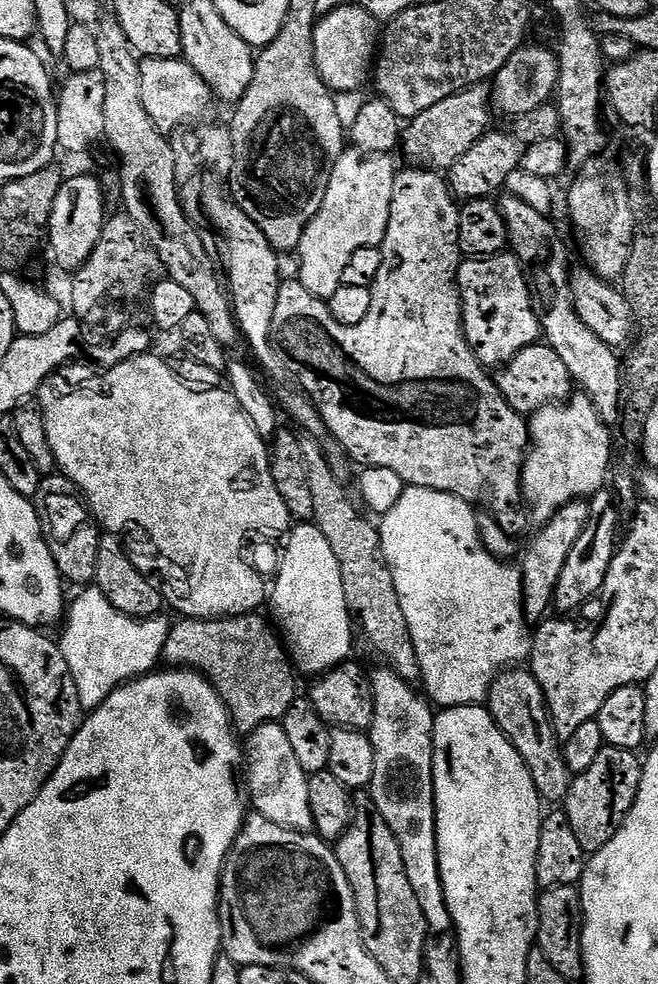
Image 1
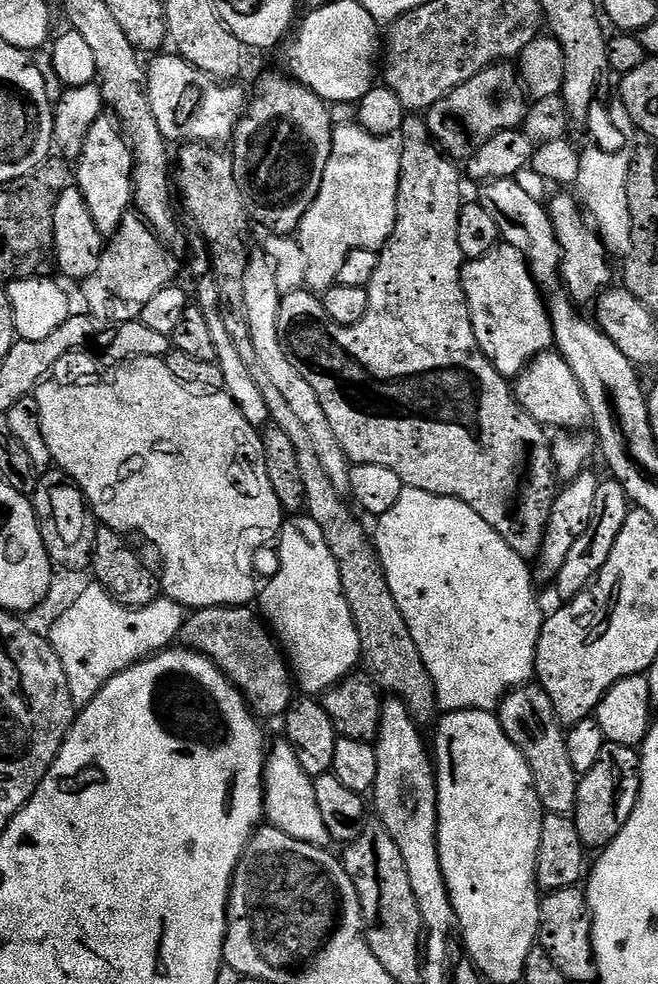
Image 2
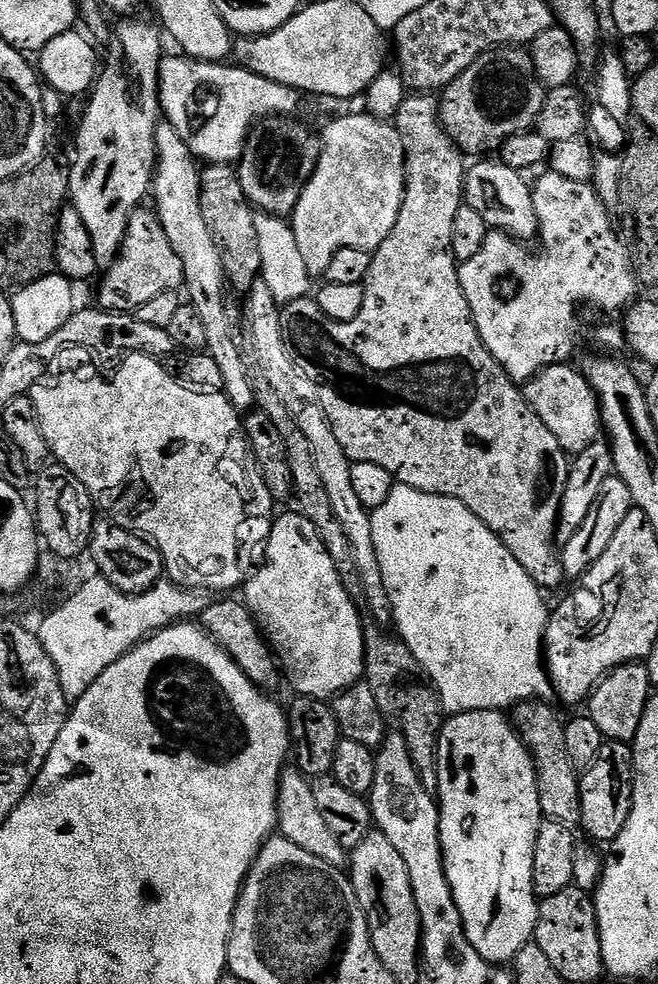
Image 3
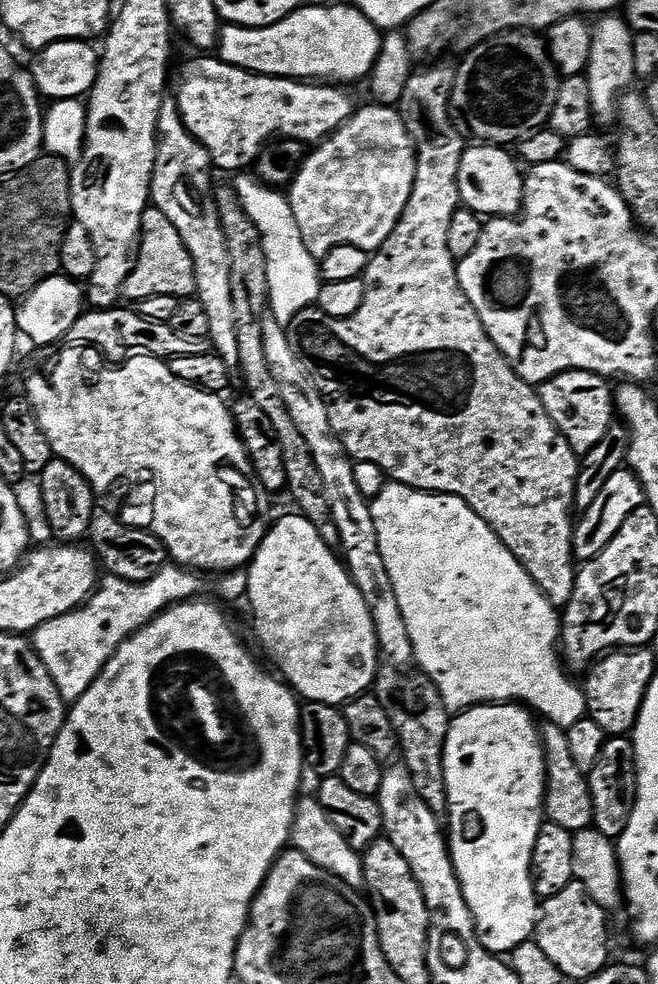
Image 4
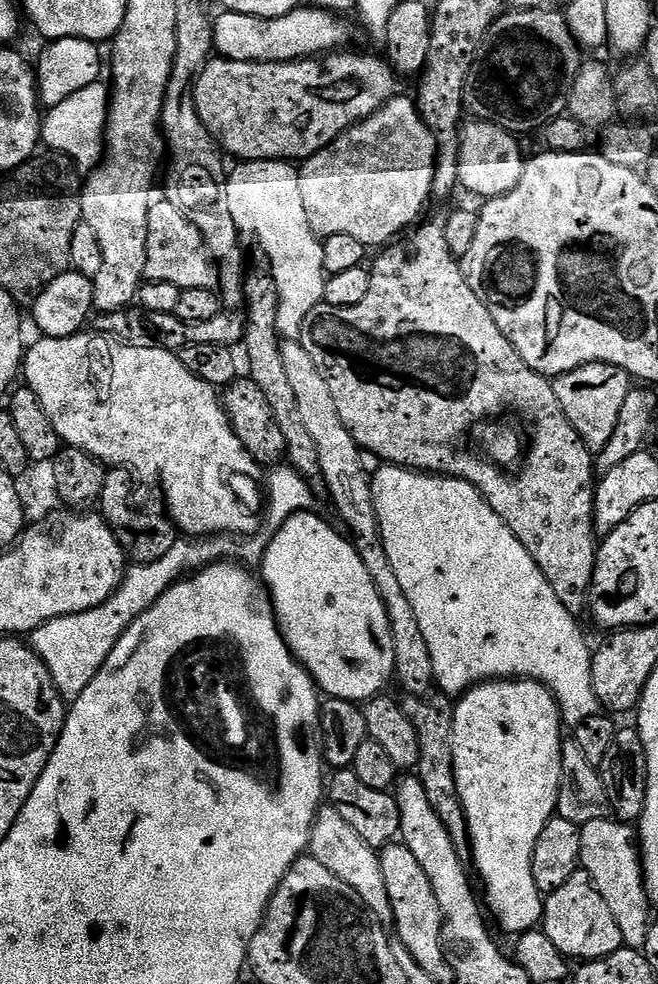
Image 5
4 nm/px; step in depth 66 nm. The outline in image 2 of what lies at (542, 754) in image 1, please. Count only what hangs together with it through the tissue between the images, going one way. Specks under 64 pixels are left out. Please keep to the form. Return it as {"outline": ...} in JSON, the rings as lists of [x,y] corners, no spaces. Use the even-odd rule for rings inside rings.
{"outline":[[[536,682],[513,688],[501,700],[498,715],[502,730],[506,730],[506,738],[518,746],[522,758],[526,758],[530,766],[536,793],[545,813],[572,816],[576,810],[580,776],[570,762],[566,728],[560,723],[554,702],[550,702],[550,694],[546,694],[546,690]]]}

